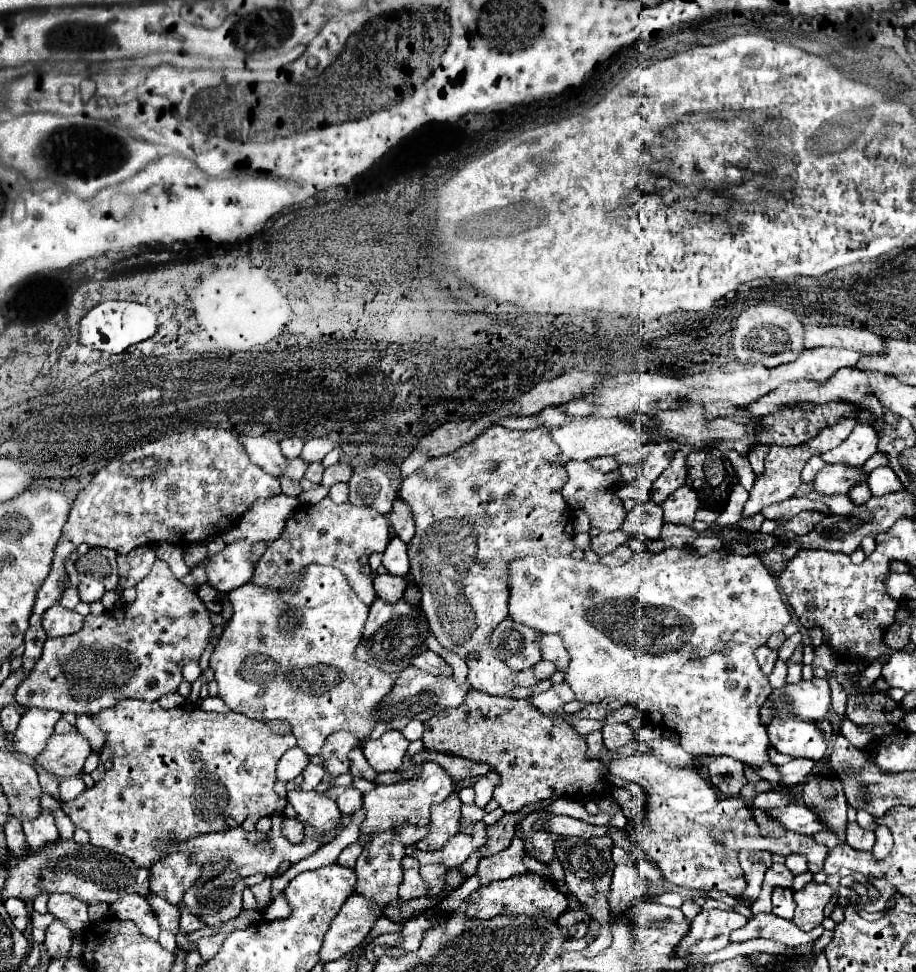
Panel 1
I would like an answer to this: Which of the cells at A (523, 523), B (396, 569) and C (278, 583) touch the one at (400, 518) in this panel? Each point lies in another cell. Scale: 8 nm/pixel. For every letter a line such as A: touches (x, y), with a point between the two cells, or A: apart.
A: touches (412, 517)
B: touches (400, 539)
C: touches (388, 522)

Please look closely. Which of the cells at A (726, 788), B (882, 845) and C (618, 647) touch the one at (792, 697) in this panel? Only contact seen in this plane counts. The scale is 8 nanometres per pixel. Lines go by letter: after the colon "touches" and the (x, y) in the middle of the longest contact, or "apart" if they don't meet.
A: apart
B: apart
C: touches (760, 709)

